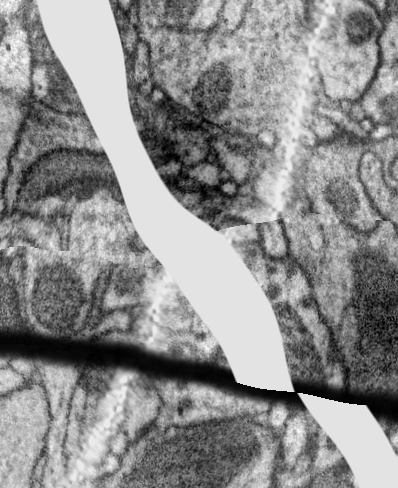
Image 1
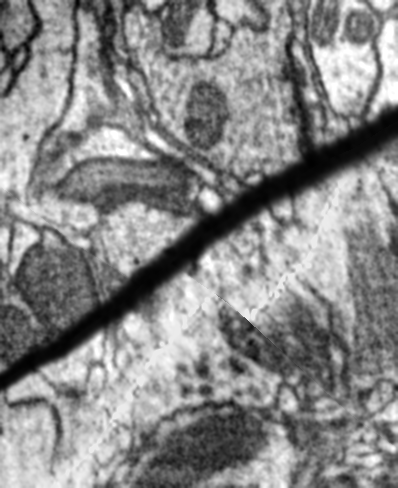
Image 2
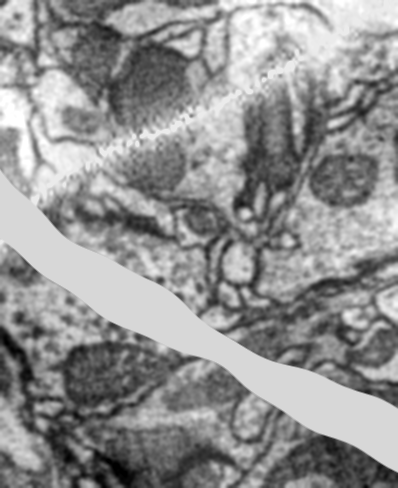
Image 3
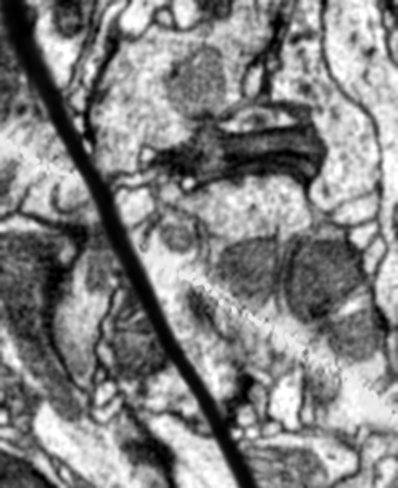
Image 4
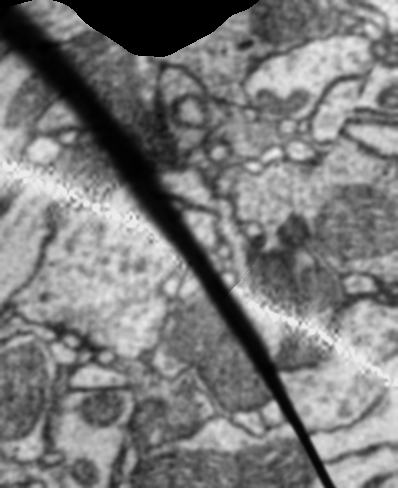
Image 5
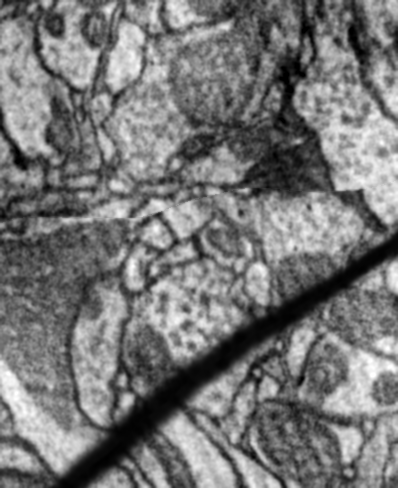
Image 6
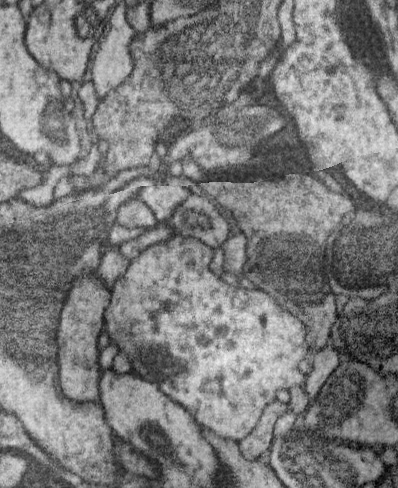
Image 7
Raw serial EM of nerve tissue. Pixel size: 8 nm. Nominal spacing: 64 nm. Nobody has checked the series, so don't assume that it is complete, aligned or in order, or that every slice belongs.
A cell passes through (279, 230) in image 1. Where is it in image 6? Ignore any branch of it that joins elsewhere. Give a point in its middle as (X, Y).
(134, 279)

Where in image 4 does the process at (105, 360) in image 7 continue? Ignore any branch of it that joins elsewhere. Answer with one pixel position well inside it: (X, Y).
(104, 394)

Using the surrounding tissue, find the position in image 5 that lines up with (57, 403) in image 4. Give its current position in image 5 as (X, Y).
(26, 89)

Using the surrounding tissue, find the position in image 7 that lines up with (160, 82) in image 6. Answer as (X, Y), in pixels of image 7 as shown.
(153, 75)

